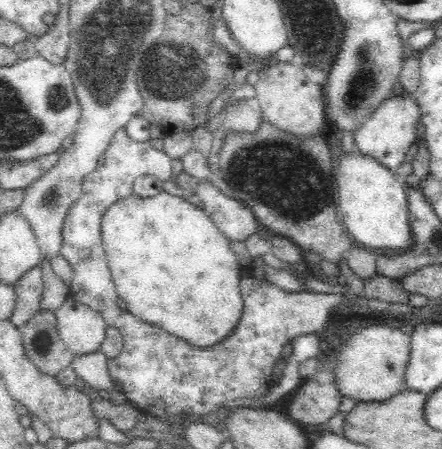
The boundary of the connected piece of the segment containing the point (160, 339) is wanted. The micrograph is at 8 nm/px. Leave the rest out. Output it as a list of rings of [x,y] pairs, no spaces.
[[[119,129],[117,133],[111,138],[110,144],[107,146],[107,149],[104,151],[105,161],[102,165],[98,165],[95,168],[95,171],[91,171],[91,173],[87,174],[84,177],[82,183],[82,194],[79,196],[79,199],[69,207],[69,211],[67,211],[67,217],[65,217],[65,221],[63,221],[63,227],[61,227],[61,247],[59,247],[59,254],[63,255],[63,257],[68,261],[74,271],[74,276],[72,277],[72,284],[70,286],[71,297],[75,298],[77,301],[83,303],[87,307],[94,309],[96,312],[99,312],[104,318],[107,326],[115,327],[119,329],[119,332],[122,334],[124,338],[124,347],[121,353],[117,355],[117,358],[113,358],[108,361],[107,370],[109,371],[109,378],[111,378],[114,387],[116,390],[121,392],[124,396],[124,399],[127,399],[130,402],[131,406],[137,406],[144,413],[149,413],[149,415],[153,415],[153,417],[157,417],[159,421],[165,423],[171,427],[181,426],[183,427],[185,423],[185,419],[187,417],[203,417],[208,416],[210,414],[214,415],[221,409],[222,407],[231,407],[237,399],[241,401],[241,399],[261,399],[261,397],[265,397],[267,393],[269,393],[269,389],[273,386],[274,381],[271,379],[273,377],[273,369],[275,369],[275,363],[279,361],[282,357],[283,347],[287,342],[292,342],[294,338],[297,338],[299,335],[309,335],[309,333],[318,333],[323,331],[324,326],[328,322],[329,311],[339,305],[342,301],[345,300],[345,293],[316,293],[316,292],[289,292],[281,290],[281,288],[267,282],[267,280],[258,279],[254,277],[249,277],[249,275],[241,275],[241,297],[243,298],[243,309],[241,309],[241,318],[237,323],[236,327],[231,331],[231,334],[223,339],[223,342],[215,343],[215,345],[211,345],[211,347],[197,347],[193,346],[185,340],[171,334],[169,332],[164,331],[162,328],[157,327],[157,325],[149,324],[143,322],[141,319],[135,318],[135,316],[129,312],[128,310],[121,309],[121,305],[119,304],[120,297],[118,296],[114,281],[112,280],[112,275],[105,257],[105,250],[103,249],[103,244],[101,241],[101,226],[99,221],[101,221],[101,215],[103,215],[103,211],[107,209],[107,207],[113,205],[115,201],[119,201],[121,198],[129,197],[133,195],[133,184],[134,180],[138,177],[146,176],[146,175],[154,175],[158,177],[161,181],[166,182],[172,179],[171,175],[171,165],[173,165],[173,160],[164,152],[164,150],[159,151],[154,147],[151,147],[149,143],[140,143],[131,139],[125,129]]]

